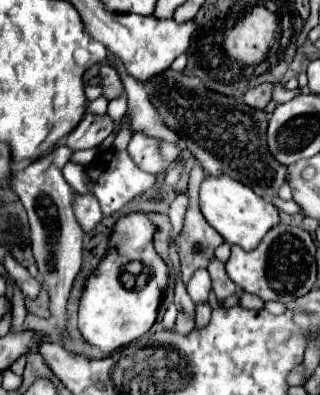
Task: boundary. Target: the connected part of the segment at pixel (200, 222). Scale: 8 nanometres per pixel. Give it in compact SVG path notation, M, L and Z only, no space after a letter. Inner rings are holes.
M195 164L193 170L189 172L189 186L187 186L189 206L187 206L185 226L183 232L175 238L175 244L179 246L179 254L181 254L183 282L187 282L197 268L207 268L213 258L213 250L223 242L221 234L213 226L209 226L209 222L199 210L197 192L203 178L205 178L205 170L199 164Z

